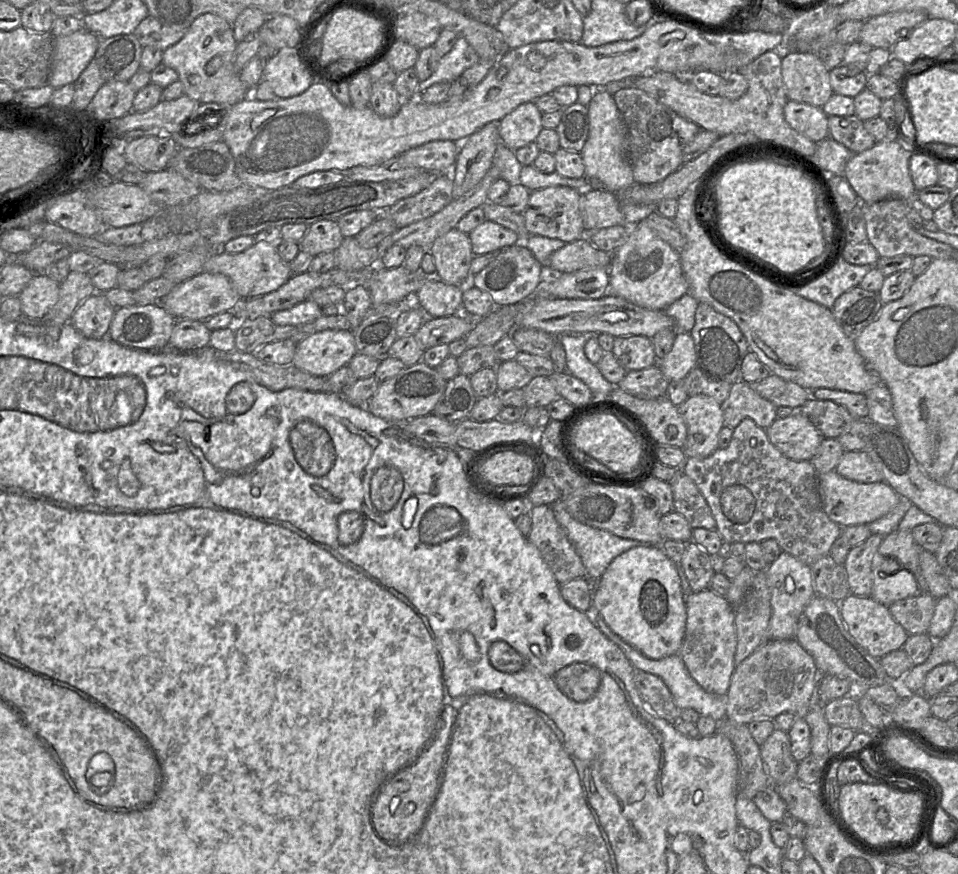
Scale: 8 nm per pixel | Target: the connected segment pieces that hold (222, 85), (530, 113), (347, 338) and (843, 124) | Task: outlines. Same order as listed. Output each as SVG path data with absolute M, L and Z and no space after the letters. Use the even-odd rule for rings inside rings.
M212 13L199 15L186 30L184 37L163 52L162 63L178 73L183 84L183 93L197 103L218 103L230 107L252 95L235 70L233 56L237 46L233 34L233 24ZM221 55L223 65L212 75L205 71L207 63Z
M535 102L519 105L499 121L500 142L512 151L516 151L536 141L543 129L542 112Z
M328 329L297 343L292 365L314 376L328 377L357 354L352 330Z
M828 116L829 137L844 145L853 153L872 148L876 142L868 133L862 121L852 116Z

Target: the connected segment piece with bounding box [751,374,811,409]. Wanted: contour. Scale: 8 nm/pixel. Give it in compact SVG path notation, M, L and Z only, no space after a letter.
M774 374L751 385L761 397L769 400L777 407L799 409L811 397L808 390Z

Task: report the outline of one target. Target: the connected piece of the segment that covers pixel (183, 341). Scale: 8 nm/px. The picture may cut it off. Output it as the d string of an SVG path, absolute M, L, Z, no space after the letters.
M177 320L169 346L180 352L194 352L209 346L211 331L204 321Z

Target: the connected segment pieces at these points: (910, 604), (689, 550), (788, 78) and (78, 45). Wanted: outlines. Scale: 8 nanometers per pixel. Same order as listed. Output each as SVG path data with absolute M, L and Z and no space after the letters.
M919 593L897 600L888 606L892 617L911 635L927 633L937 599L929 593Z
M694 541L686 544L681 565L692 592L709 589L710 580L715 574L710 556Z
M782 51L782 79L788 100L822 108L833 90L830 71L813 51Z
M86 28L66 36L54 36L54 53L48 84L58 89L75 83L94 58L100 37Z

